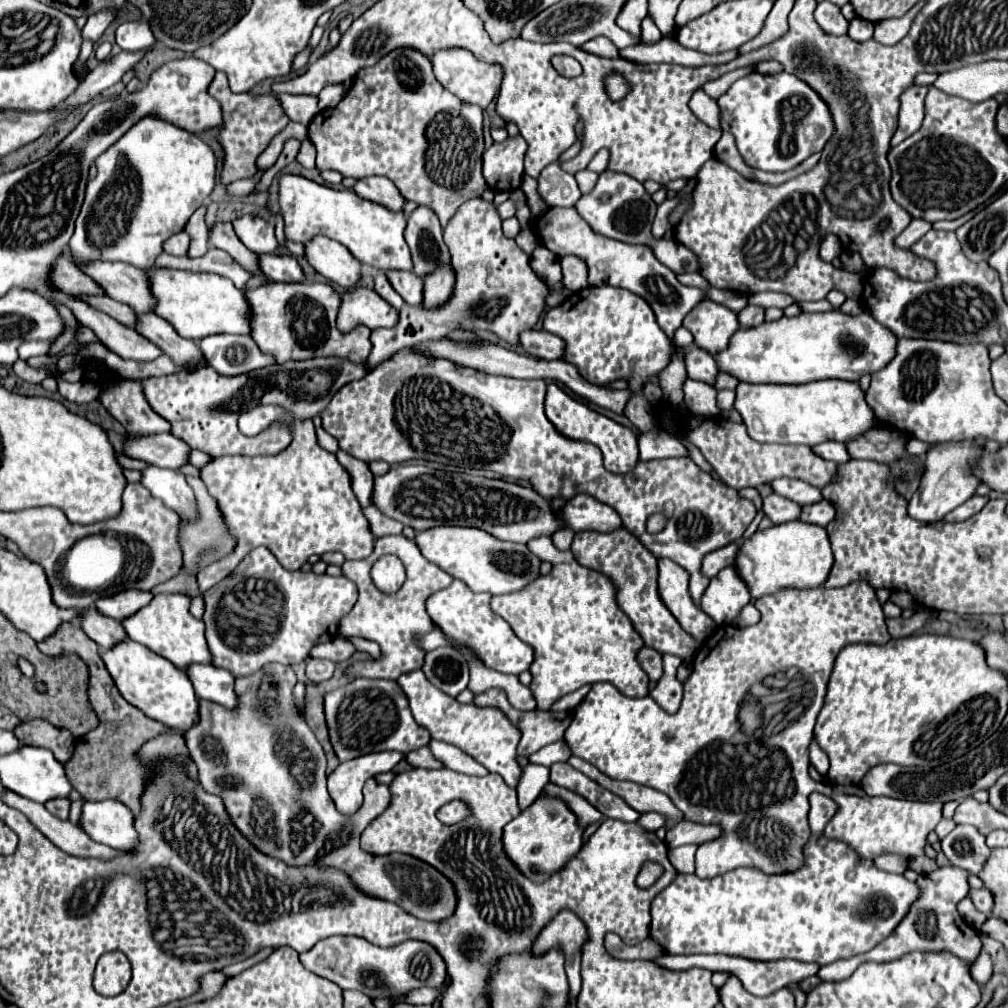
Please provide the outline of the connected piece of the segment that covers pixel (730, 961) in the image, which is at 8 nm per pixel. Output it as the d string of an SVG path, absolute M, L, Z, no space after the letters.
M699 954L699 956L663 956L657 958L655 962L659 962L665 968L673 968L673 970L683 970L683 968L693 968L693 966L707 966L711 972L717 970L727 970L733 972L743 988L753 994L753 996L769 996L773 992L777 992L779 988L785 988L787 984L793 982L801 982L809 976L815 976L819 966L817 964L807 964L807 962L799 962L799 960L769 960L769 962L757 962L757 960L749 960L749 958L737 958L737 956L727 956L727 954Z

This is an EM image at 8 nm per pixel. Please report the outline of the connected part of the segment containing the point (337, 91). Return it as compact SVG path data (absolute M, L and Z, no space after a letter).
M329 84L319 94L319 110L333 110L345 96L345 84Z

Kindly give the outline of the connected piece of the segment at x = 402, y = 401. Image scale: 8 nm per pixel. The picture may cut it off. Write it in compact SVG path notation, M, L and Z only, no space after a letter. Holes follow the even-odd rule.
M403 348L377 368L373 368L365 378L343 386L329 406L323 410L323 428L339 440L339 448L347 454L363 460L383 460L389 464L399 464L405 460L431 460L439 464L453 464L461 468L491 470L499 476L527 478L539 494L545 498L573 498L575 494L587 492L603 504L609 504L623 520L623 526L635 534L643 546L655 558L671 558L689 572L689 592L699 606L709 580L699 572L705 554L737 542L747 526L753 522L757 508L751 500L737 494L715 476L703 472L689 456L681 458L661 458L639 462L635 470L627 474L613 474L601 464L601 450L589 442L571 440L563 436L545 416L545 380L519 380L483 374L479 370L457 366L445 358L431 358L413 348ZM673 502L673 514L667 518L667 526L657 532L647 532L647 520L653 514L665 510L665 504Z

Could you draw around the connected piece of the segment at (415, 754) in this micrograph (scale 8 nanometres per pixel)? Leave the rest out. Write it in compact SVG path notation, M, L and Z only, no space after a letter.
M427 746L419 748L419 750L413 750L407 754L407 762L415 768L431 768L431 770L437 770L437 768L445 768L443 762L439 762L437 758L433 758L433 754L429 752Z

